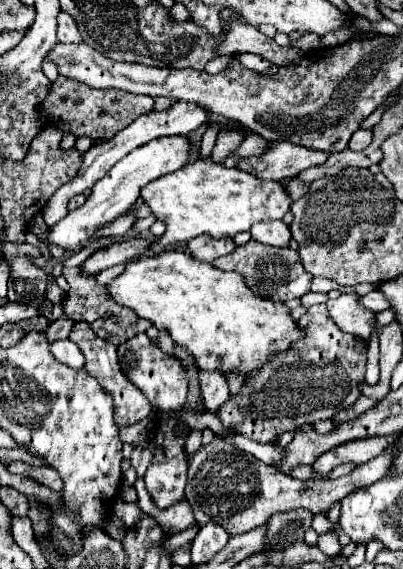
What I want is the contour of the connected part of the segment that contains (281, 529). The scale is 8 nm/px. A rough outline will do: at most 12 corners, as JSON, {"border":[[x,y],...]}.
{"border":[[310,511],[278,513],[266,521],[262,553],[284,551],[304,537]]}

